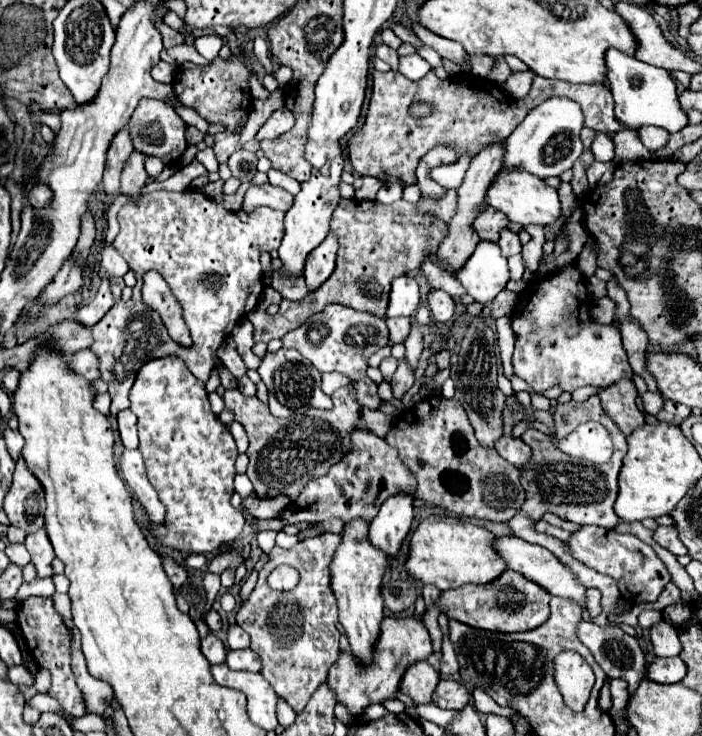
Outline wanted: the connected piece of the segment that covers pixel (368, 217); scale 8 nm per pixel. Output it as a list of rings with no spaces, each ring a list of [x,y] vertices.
[[[343,199],[331,217],[331,231],[335,231],[339,237],[337,267],[333,275],[327,279],[327,283],[323,283],[323,287],[319,287],[319,291],[307,293],[303,301],[283,299],[277,315],[267,315],[265,311],[247,313],[247,319],[255,327],[255,341],[269,343],[271,339],[281,339],[285,333],[301,327],[307,317],[323,311],[329,303],[339,303],[355,311],[369,311],[371,315],[385,317],[391,281],[397,275],[419,269],[427,253],[437,263],[435,251],[447,233],[447,223],[435,219],[433,215],[421,215],[417,205],[403,199],[393,205]]]

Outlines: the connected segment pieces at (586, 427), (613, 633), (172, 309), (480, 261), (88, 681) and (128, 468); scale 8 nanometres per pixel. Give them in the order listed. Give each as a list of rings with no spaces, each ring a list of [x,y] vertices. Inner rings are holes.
[[[587,421],[579,425],[575,433],[571,433],[569,437],[565,439],[551,437],[551,441],[563,453],[571,457],[581,457],[593,463],[605,463],[607,459],[611,459],[611,453],[613,453],[611,435],[597,421]]]
[[[581,621],[579,623],[579,639],[591,649],[595,661],[601,665],[601,669],[607,673],[607,677],[615,679],[625,679],[629,683],[629,693],[635,693],[635,687],[639,687],[639,681],[643,677],[645,669],[645,657],[637,645],[637,637],[627,635],[621,627],[609,625],[609,627],[599,627],[591,621]]]
[[[149,271],[143,275],[143,303],[157,311],[169,335],[175,342],[189,347],[193,344],[189,330],[183,321],[183,309],[175,295],[171,293],[167,281],[157,273]]]
[[[481,241],[475,255],[471,255],[467,261],[467,267],[459,271],[457,279],[475,301],[491,301],[499,291],[505,289],[509,281],[509,265],[501,255],[499,245]]]
[[[65,619],[65,627],[71,633],[71,669],[73,669],[73,675],[77,679],[79,689],[83,691],[83,697],[85,697],[85,703],[87,703],[87,713],[103,715],[103,711],[109,707],[109,701],[113,699],[111,685],[89,675],[83,653],[81,653],[79,631],[73,625],[71,619]]]
[[[125,449],[121,457],[121,475],[125,483],[133,489],[135,497],[151,517],[151,523],[165,523],[165,507],[157,497],[157,491],[147,479],[143,459],[137,449]]]

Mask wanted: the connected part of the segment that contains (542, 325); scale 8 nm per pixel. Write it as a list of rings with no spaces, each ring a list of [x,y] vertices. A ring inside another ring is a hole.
[[[565,265],[551,277],[533,281],[525,289],[525,301],[517,303],[515,319],[511,327],[515,333],[515,353],[513,353],[513,371],[517,377],[525,379],[533,391],[545,391],[557,385],[561,391],[575,391],[577,387],[607,387],[619,379],[631,379],[633,369],[627,361],[625,349],[621,345],[619,329],[611,325],[601,325],[591,317],[591,299],[585,287],[585,277],[575,265]]]

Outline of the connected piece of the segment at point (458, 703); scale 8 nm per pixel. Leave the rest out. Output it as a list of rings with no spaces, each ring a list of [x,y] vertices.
[[[441,679],[433,693],[433,703],[441,709],[461,709],[469,703],[469,691],[455,679]]]

